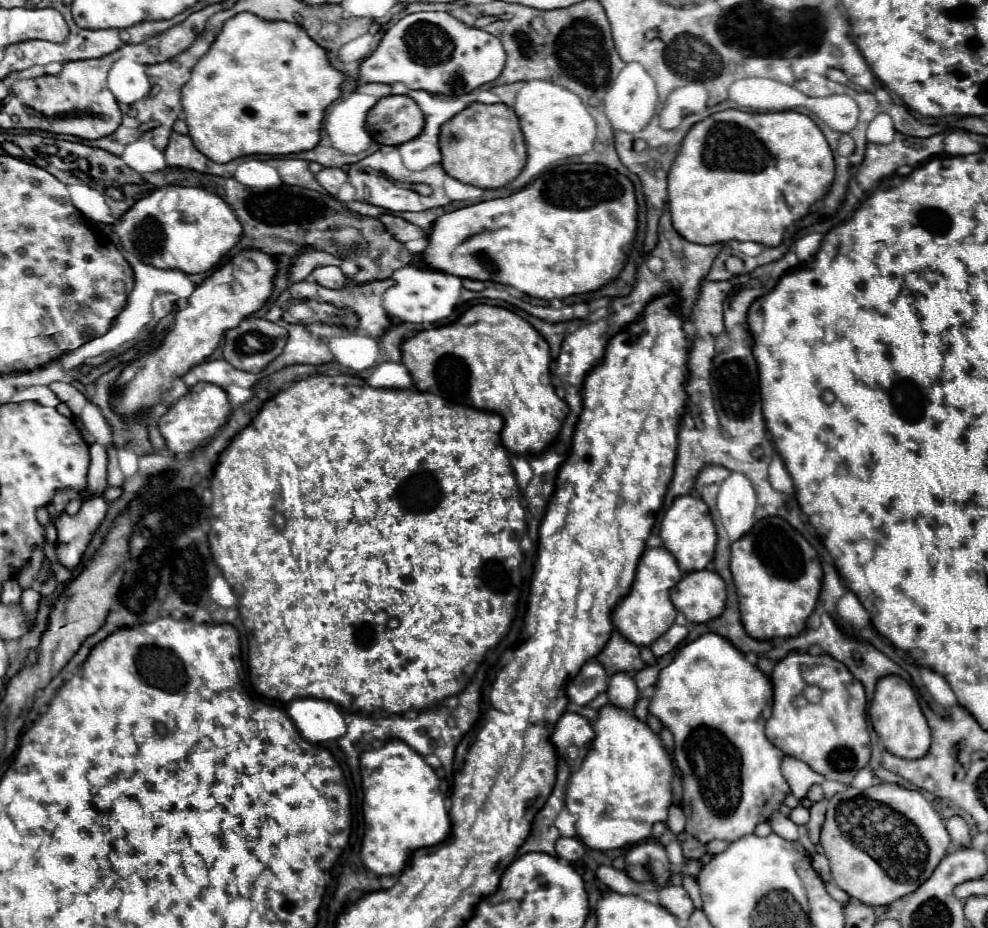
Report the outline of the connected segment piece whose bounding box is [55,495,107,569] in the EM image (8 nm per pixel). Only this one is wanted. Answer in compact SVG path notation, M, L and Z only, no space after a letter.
M101 495L83 501L81 511L71 519L61 513L55 521L57 527L57 559L67 569L75 569L81 563L81 555L97 531L101 519L107 513L107 503Z

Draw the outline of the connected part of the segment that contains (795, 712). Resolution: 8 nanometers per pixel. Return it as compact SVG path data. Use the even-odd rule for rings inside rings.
M789 653L771 673L773 713L767 721L767 737L785 755L807 763L815 773L849 785L859 769L869 763L867 699L861 681L831 655Z

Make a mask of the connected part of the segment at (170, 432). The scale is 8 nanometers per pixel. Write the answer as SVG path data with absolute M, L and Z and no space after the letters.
M199 383L199 385L193 385L187 395L171 403L169 411L159 417L157 425L165 439L167 449L173 455L181 455L181 453L191 453L195 447L205 443L227 421L229 413L231 413L231 405L227 401L227 393L217 385Z

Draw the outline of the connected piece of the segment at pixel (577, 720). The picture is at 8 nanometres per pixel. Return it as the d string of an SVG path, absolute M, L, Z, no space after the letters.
M565 711L553 727L551 743L555 745L559 755L565 755L565 749L569 745L575 745L581 749L581 747L587 747L593 741L593 737L595 737L595 733L591 729L591 723L585 717Z

